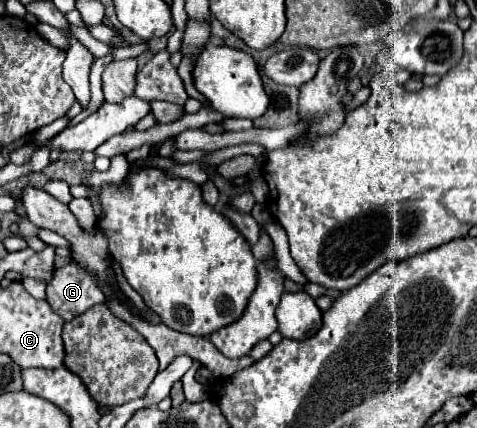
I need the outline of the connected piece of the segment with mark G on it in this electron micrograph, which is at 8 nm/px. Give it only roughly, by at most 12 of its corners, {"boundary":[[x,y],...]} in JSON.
{"boundary":[[54,269],[46,301],[64,321],[106,297],[90,273]]}

